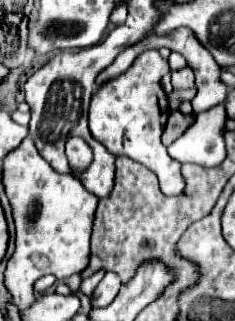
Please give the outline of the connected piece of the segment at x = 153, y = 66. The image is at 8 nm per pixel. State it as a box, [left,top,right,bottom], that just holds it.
[89,50,185,196]

